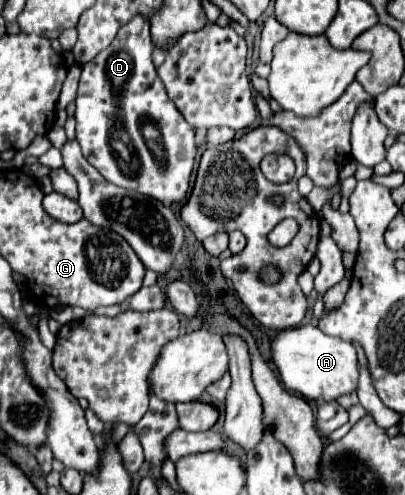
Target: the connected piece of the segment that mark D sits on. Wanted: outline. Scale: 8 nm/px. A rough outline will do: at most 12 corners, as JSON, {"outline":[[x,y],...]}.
{"outline":[[136,17],[82,67],[76,141],[108,181],[188,195],[194,129]]}

